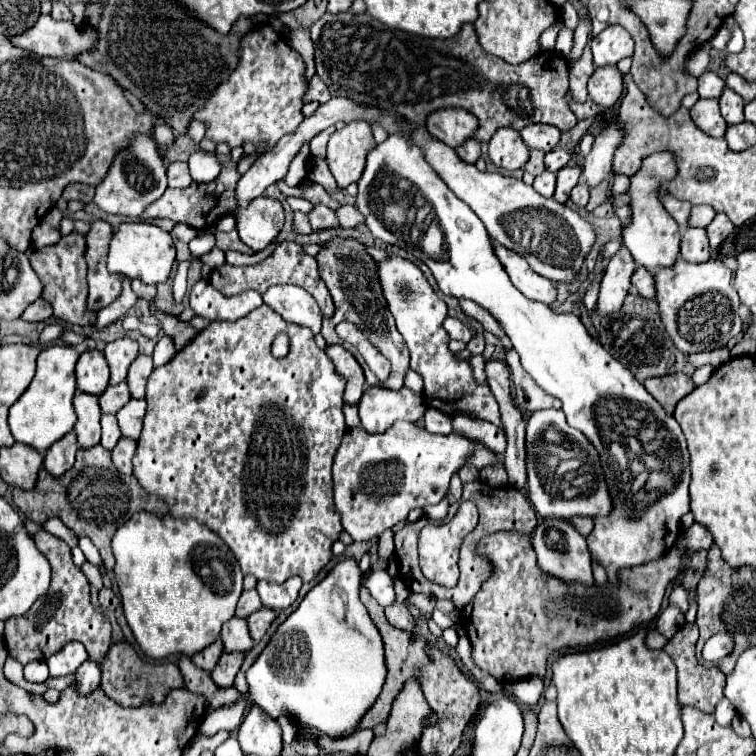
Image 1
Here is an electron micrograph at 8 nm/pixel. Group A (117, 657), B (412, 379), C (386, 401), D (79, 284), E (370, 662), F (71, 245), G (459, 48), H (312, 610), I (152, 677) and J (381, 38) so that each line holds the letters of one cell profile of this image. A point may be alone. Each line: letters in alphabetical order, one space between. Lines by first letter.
A I
B
C
D F
E H
G J

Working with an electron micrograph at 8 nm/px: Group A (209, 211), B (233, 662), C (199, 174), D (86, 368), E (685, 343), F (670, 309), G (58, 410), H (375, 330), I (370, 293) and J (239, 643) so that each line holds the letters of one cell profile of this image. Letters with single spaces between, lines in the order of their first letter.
A
B
C
D
E F
G
H I
J

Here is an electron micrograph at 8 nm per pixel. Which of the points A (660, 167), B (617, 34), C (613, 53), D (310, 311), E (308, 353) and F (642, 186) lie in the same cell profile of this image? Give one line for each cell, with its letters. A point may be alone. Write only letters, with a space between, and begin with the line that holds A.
A F
B C
D
E

